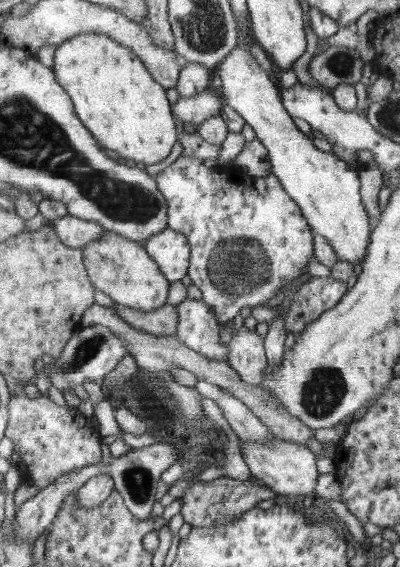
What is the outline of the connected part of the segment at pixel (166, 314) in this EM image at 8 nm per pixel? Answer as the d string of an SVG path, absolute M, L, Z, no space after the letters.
M117 302L113 303L117 315L137 330L159 337L178 335L179 310L177 306L165 303L159 309L147 313L147 311L137 311Z

